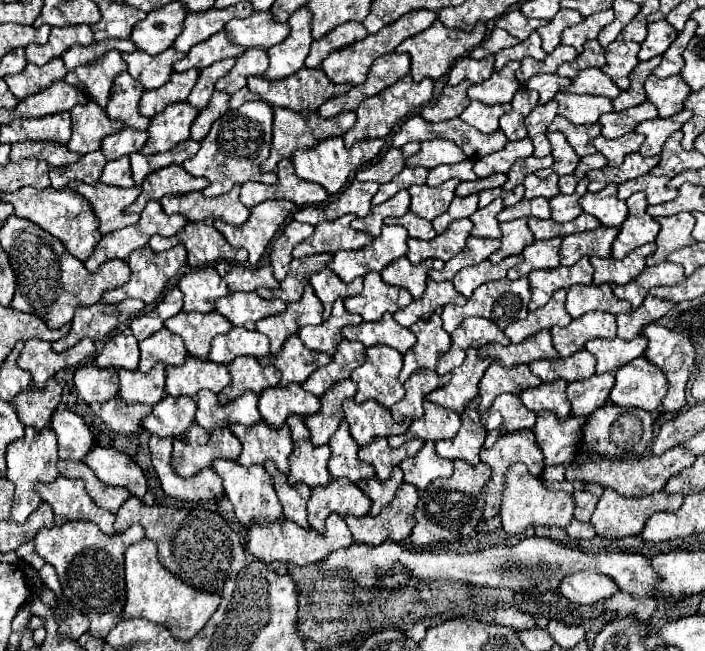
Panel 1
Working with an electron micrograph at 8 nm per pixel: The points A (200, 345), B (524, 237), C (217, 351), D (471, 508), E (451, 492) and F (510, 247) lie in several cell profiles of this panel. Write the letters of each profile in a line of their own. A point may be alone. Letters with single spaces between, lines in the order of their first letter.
A
B F
C
D E

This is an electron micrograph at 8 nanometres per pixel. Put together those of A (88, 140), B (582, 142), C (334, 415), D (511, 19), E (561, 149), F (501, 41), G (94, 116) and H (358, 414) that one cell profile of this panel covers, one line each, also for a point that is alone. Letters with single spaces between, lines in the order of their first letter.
A G
B
C
D
E
F
H

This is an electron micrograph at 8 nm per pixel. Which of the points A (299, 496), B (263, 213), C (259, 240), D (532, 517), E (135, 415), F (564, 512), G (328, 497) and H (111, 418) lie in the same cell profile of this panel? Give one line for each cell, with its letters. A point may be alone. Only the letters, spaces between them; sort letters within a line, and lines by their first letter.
A
B C
D F
E H
G

